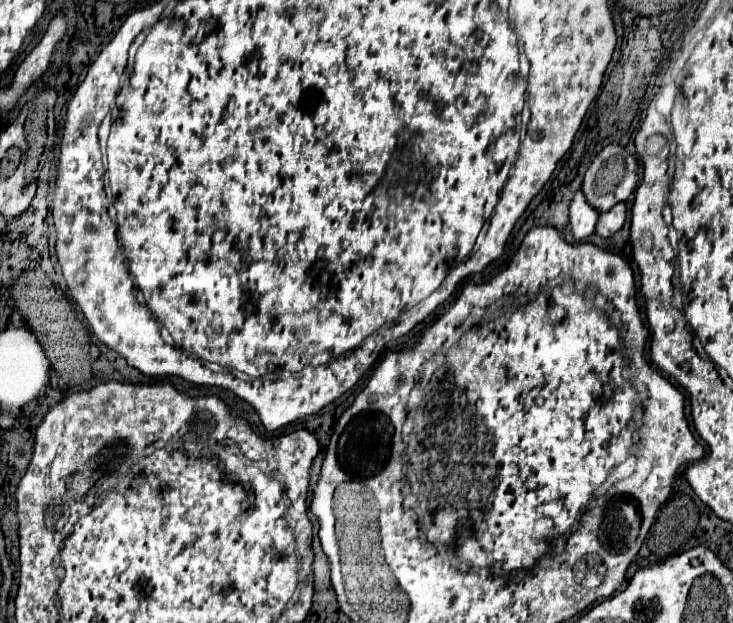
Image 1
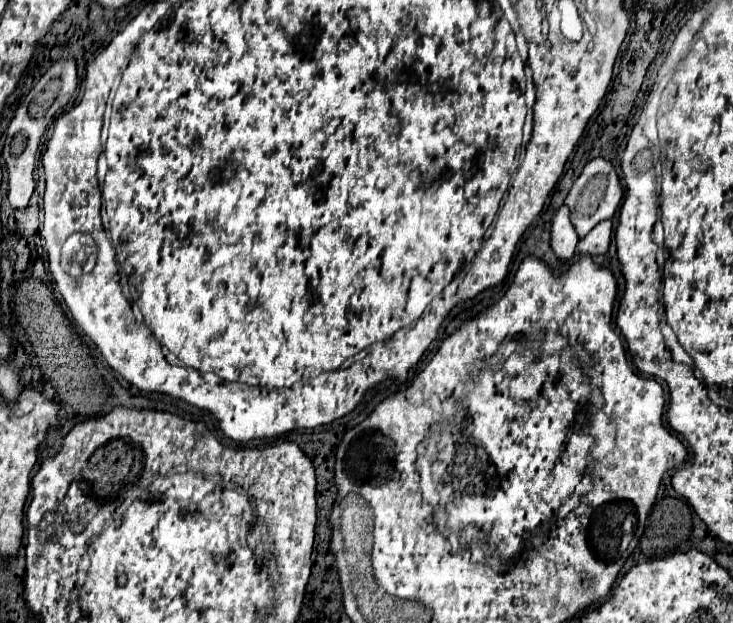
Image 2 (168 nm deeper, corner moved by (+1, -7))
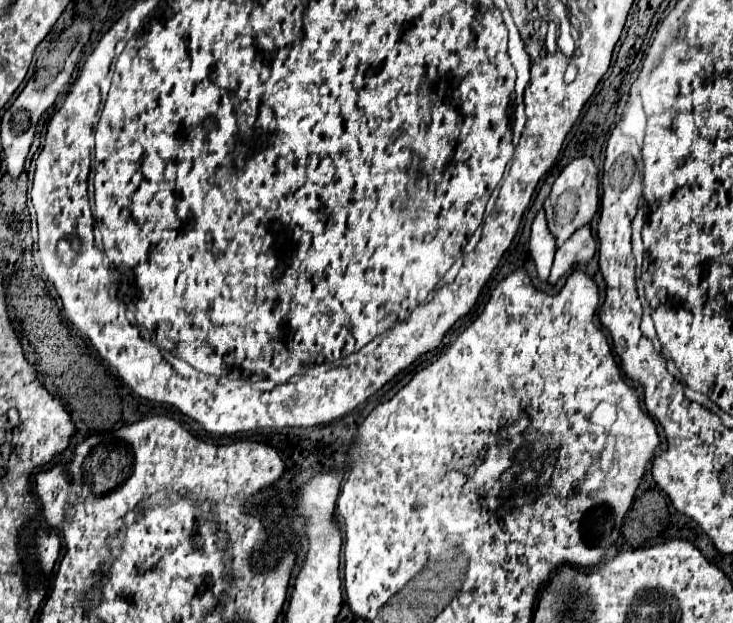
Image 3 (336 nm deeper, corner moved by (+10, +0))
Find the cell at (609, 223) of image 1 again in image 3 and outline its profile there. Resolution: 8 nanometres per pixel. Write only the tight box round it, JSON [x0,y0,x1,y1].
[548,227,596,285]

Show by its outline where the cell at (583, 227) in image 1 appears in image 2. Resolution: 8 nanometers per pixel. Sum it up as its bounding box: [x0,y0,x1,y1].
[551,206,581,260]

